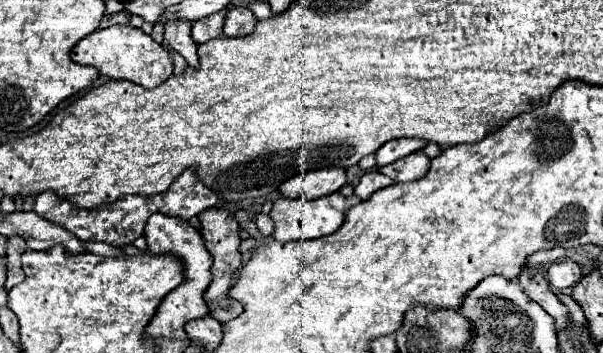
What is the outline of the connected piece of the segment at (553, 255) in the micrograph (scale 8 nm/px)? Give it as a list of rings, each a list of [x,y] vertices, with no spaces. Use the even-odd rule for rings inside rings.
[[[553,247],[550,250],[538,251],[527,258],[527,264],[530,266],[542,266],[552,264],[565,256],[565,250],[562,247]]]

